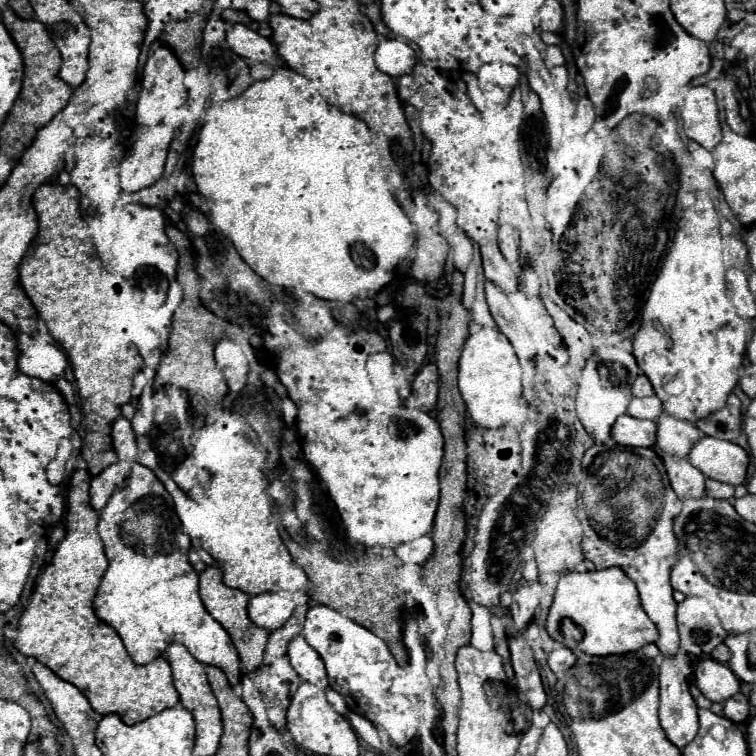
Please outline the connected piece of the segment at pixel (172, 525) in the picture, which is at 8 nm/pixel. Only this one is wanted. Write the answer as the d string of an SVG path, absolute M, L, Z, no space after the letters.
M138 462L132 464L130 484L124 490L112 494L108 506L102 510L98 518L98 534L104 540L108 568L94 596L94 606L96 606L94 610L102 622L110 624L120 634L126 646L126 652L132 656L132 660L140 666L148 664L154 658L158 658L168 648L168 644L178 642L188 650L188 654L192 654L204 666L216 666L224 670L230 686L236 686L240 682L238 654L232 646L228 632L220 626L220 622L216 622L208 614L208 610L202 604L198 590L199 574L188 562L190 538L182 530L182 524L176 516L170 494L156 480L150 468Z

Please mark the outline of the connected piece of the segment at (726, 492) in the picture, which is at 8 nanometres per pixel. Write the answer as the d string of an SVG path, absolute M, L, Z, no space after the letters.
M706 478L704 480L704 494L714 496L714 498L732 498L734 496L734 486L724 484L724 482L716 482L712 478Z

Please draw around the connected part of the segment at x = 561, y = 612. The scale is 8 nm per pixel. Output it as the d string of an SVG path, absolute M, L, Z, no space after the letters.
M604 568L604 570L586 570L586 572L564 572L560 574L554 602L546 616L546 632L548 636L566 646L570 650L582 650L588 656L604 656L604 654L626 654L640 650L644 644L656 642L658 634L650 618L644 614L640 606L640 598L634 582L620 568Z

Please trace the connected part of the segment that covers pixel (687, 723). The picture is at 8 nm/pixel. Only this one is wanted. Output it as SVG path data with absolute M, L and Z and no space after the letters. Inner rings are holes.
M678 652L672 658L664 658L662 666L660 666L660 704L658 704L658 718L660 718L660 726L666 734L666 738L676 746L676 748L684 748L688 742L692 742L692 738L696 738L696 730L698 730L698 716L696 716L696 704L688 692L688 656Z

